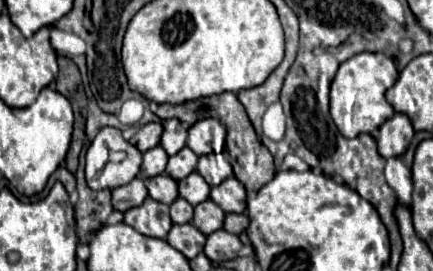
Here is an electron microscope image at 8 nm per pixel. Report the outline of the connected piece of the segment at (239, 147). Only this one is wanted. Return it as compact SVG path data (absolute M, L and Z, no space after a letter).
M220 93L220 95L210 95L210 97L202 97L202 99L196 99L196 101L186 101L186 103L180 103L180 105L158 105L158 111L156 115L160 119L180 119L188 125L194 125L196 121L200 119L208 119L208 117L214 117L218 119L224 127L226 127L226 145L228 145L228 151L230 151L230 163L234 167L234 177L246 187L248 193L256 193L264 183L268 183L274 175L276 175L276 167L274 167L274 159L270 155L270 151L260 143L260 139L256 137L256 131L242 107L242 103L238 101L238 97L234 93Z

